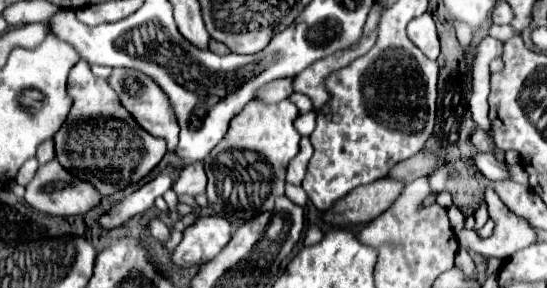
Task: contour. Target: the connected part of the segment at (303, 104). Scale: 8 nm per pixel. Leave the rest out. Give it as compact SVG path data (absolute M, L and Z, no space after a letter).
M292 92L292 94L288 96L288 100L292 100L292 102L298 106L298 110L300 110L300 112L308 112L308 110L312 110L312 100L310 100L306 94Z

